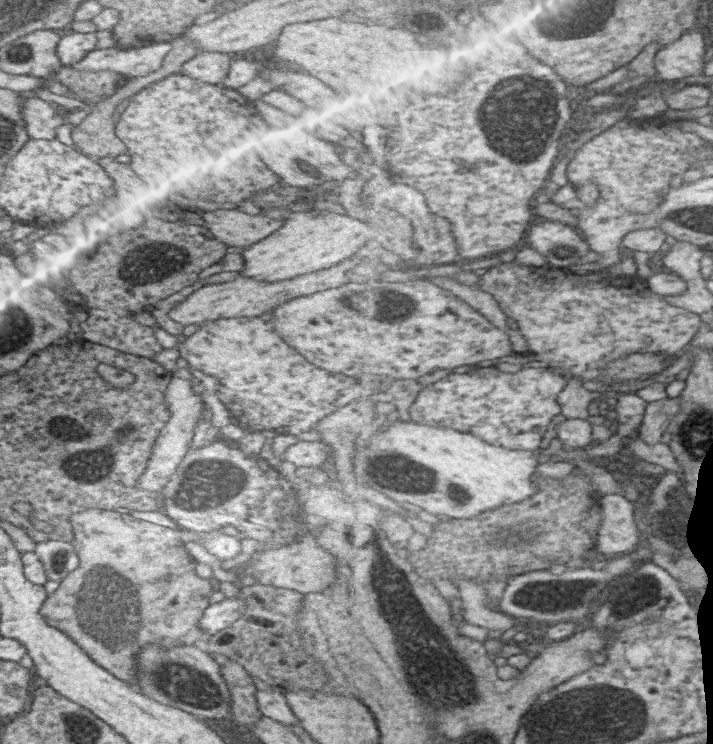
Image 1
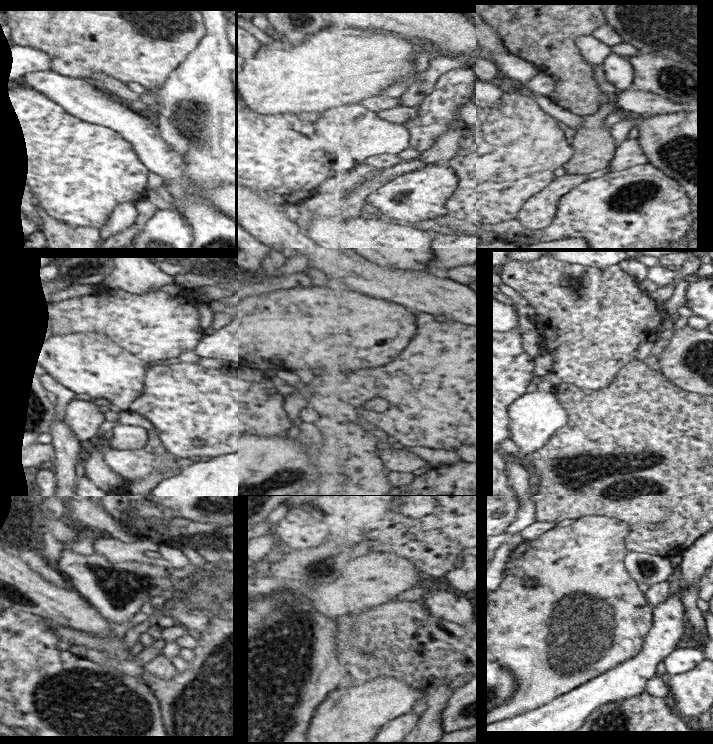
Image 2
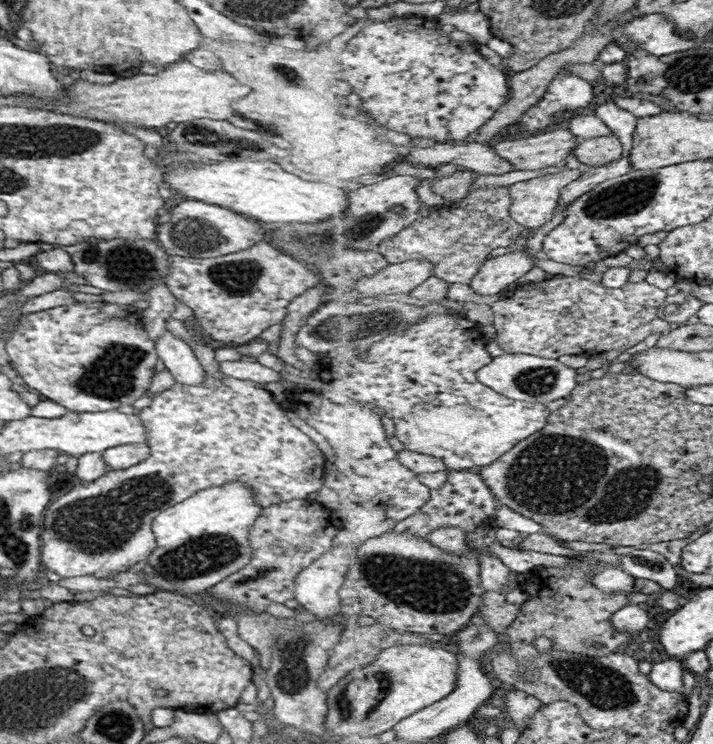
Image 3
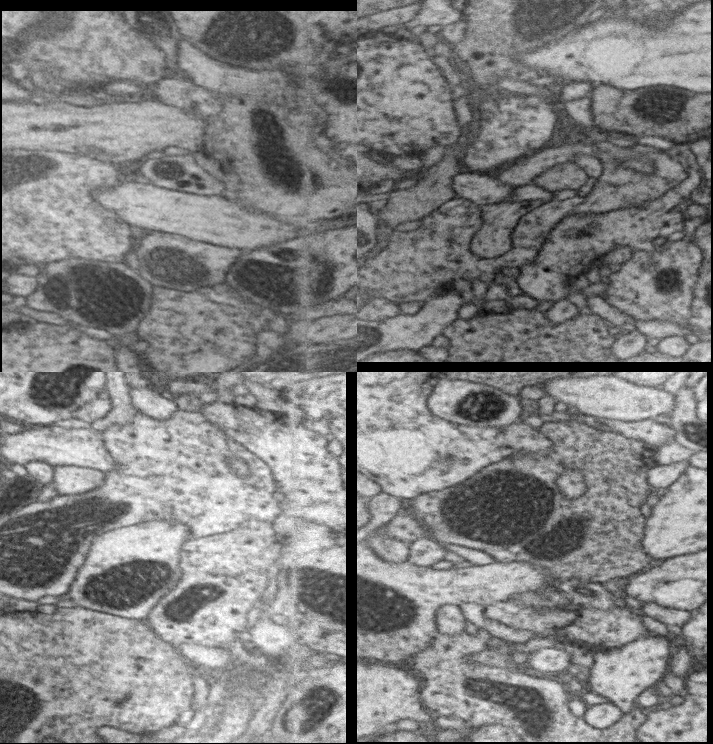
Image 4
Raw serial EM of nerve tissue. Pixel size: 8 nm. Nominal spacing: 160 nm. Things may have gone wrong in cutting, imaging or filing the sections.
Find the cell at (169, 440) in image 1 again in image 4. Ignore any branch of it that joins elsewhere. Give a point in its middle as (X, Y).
(468, 403)

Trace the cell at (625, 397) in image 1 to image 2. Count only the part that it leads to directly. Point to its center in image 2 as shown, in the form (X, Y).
(83, 418)

